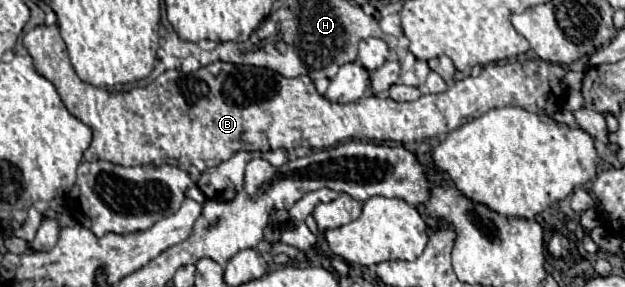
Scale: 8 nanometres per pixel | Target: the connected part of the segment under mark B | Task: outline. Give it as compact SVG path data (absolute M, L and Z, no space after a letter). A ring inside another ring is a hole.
M36 26L24 36L24 46L34 58L36 70L56 86L70 114L92 128L94 140L86 152L86 160L108 160L120 166L162 166L180 158L180 168L190 176L198 176L230 160L238 150L268 152L298 146L322 150L348 138L406 144L444 136L492 108L518 106L552 116L566 100L562 84L564 68L540 58L528 60L528 64L488 64L480 76L452 82L446 92L424 94L416 102L362 96L358 102L336 104L320 96L308 76L284 78L266 68L244 68L226 62L202 66L192 74L168 70L166 82L158 78L148 86L127 92L109 92L76 76L58 26Z

